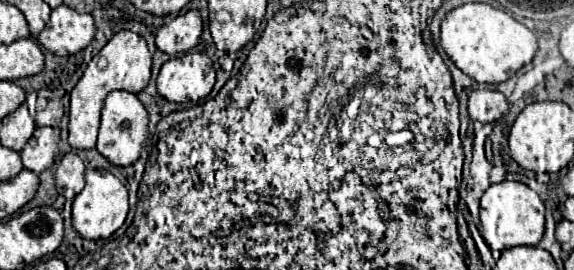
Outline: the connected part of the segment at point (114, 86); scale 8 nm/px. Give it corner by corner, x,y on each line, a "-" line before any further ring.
122,30
92,58
86,72
74,86
70,94
70,136
68,142
72,148
94,148
96,146
96,134
100,128
100,112
104,108
104,100
112,90
126,90
132,94
138,94
142,88
146,88
150,80
150,66
152,56
148,52
146,40
130,30

